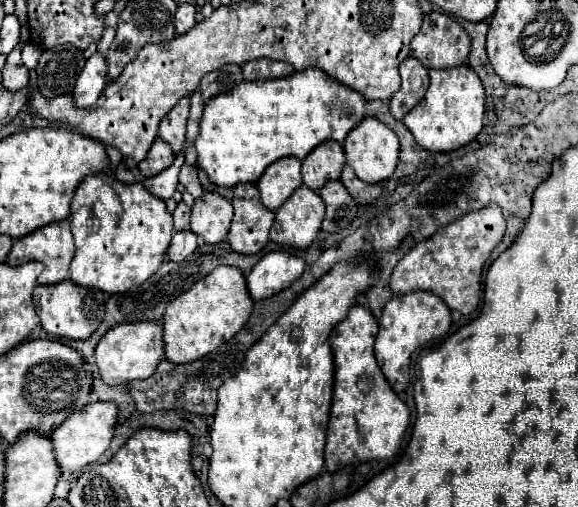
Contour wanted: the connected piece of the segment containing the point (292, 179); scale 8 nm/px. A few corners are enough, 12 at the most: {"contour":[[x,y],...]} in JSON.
{"contour":[[283,157],[257,181],[261,201],[277,211],[301,185],[301,161]]}

